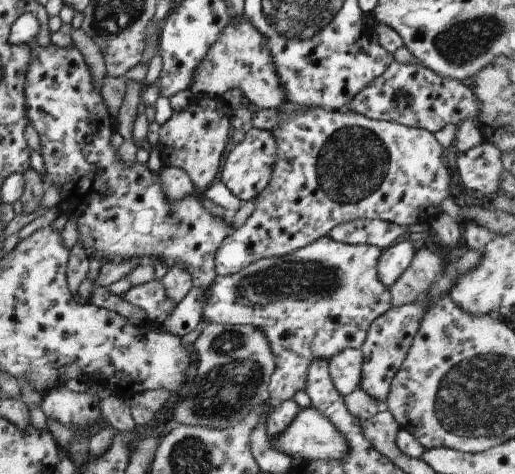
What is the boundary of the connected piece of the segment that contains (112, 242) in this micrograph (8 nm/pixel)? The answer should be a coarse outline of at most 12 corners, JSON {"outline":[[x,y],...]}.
{"outline":[[75,45],[33,47],[27,117],[46,185],[89,257],[179,265],[162,322],[201,321],[235,229],[161,173],[120,161]]}

